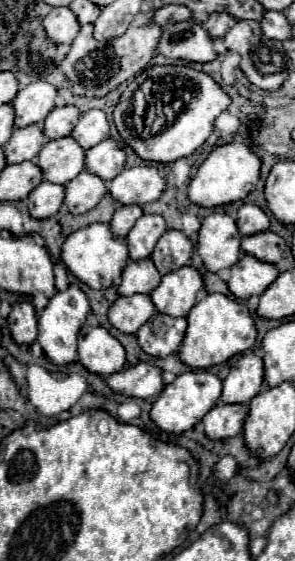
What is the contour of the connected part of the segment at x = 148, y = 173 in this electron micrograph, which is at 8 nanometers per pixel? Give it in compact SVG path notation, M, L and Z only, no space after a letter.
M144 163L132 169L124 169L118 177L112 179L110 195L120 205L146 205L156 201L166 189L166 177L158 171L156 165Z

